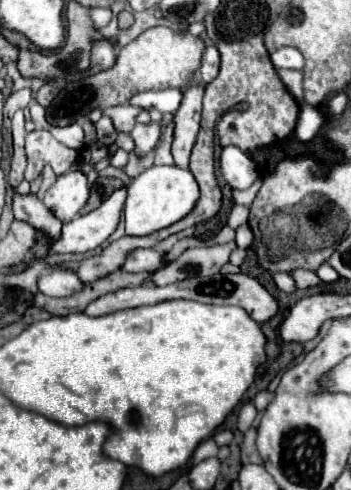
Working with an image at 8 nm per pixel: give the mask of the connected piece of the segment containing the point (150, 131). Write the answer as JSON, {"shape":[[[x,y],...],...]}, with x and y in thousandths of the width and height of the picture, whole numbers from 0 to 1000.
{"shape":[[[422,249],[422,253],[387,253],[370,269],[376,286],[382,286],[382,310],[387,318],[416,318],[427,314],[450,290],[456,290],[456,278],[462,278],[462,253],[456,249]]]}

